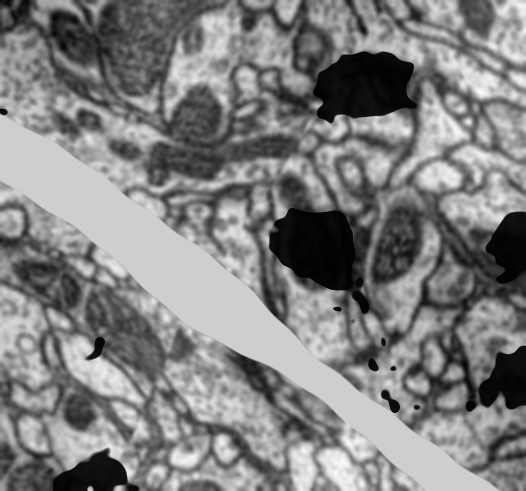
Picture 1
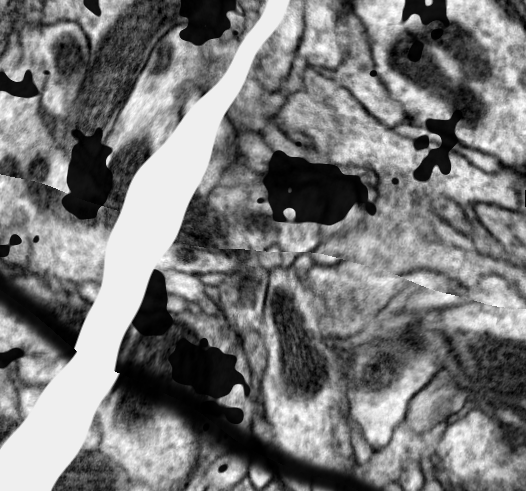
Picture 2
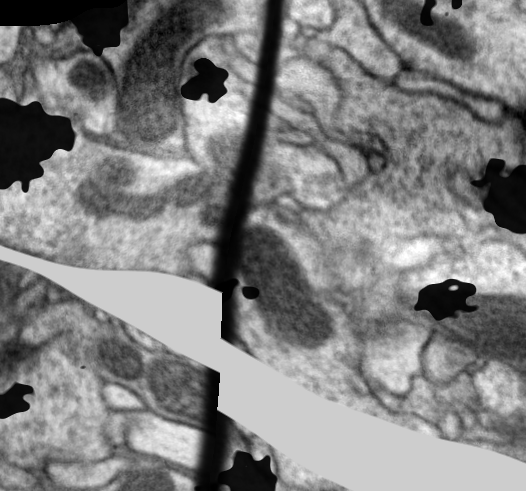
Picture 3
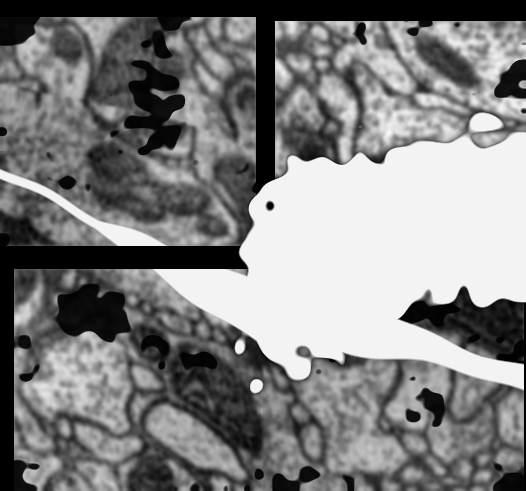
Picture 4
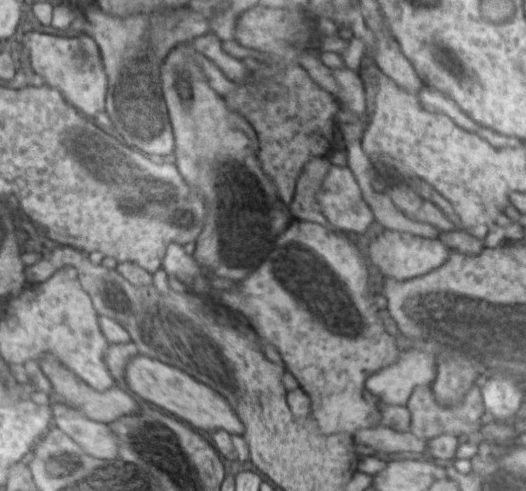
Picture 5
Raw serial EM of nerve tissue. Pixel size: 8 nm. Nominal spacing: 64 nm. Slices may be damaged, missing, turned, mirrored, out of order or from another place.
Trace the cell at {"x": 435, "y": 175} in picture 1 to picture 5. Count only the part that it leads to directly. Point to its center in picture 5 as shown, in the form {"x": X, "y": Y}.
{"x": 399, "y": 256}

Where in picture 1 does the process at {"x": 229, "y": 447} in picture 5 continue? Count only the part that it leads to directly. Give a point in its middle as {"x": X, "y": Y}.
{"x": 128, "y": 415}

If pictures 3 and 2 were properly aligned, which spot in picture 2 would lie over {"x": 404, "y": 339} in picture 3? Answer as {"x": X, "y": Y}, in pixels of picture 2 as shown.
{"x": 397, "y": 384}

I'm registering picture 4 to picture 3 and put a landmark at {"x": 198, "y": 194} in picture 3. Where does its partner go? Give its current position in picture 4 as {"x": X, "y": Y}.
{"x": 196, "y": 205}

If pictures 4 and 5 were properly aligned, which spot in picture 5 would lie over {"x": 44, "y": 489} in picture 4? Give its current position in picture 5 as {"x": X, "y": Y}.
{"x": 27, "y": 448}

